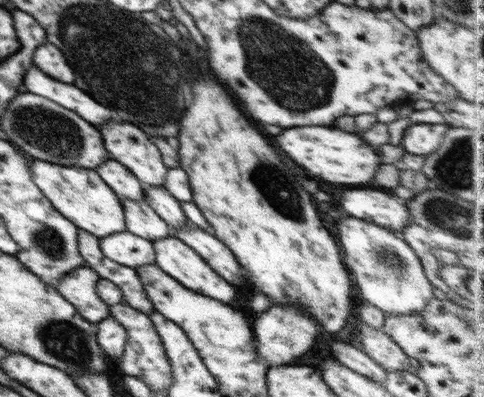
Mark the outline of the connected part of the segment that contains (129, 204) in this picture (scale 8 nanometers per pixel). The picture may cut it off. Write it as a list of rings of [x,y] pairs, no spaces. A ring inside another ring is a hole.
[[[119,196],[124,209],[126,231],[154,242],[171,236],[169,224],[144,200],[135,201]]]

